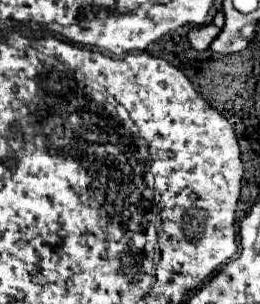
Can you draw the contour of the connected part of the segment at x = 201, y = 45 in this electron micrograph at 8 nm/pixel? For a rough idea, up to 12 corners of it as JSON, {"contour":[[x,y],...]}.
{"contour":[[216,25],[194,27],[188,33],[192,49],[204,51],[216,39]]}

